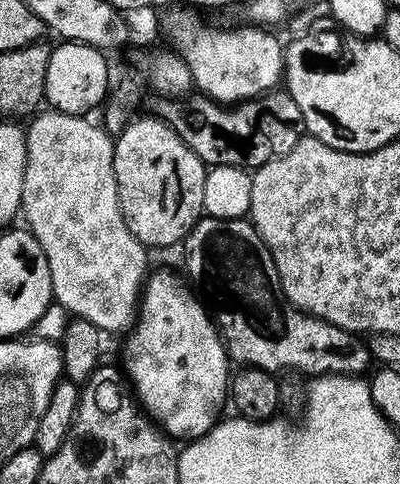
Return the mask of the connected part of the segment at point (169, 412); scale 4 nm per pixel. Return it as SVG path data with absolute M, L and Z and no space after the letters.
M150 272L139 294L135 324L128 330L129 338L125 341L123 373L135 394L135 400L145 416L173 439L205 436L222 416L221 408L227 405L231 393L231 361L225 342L221 340L210 310L202 305L189 294L188 287L175 274Z

